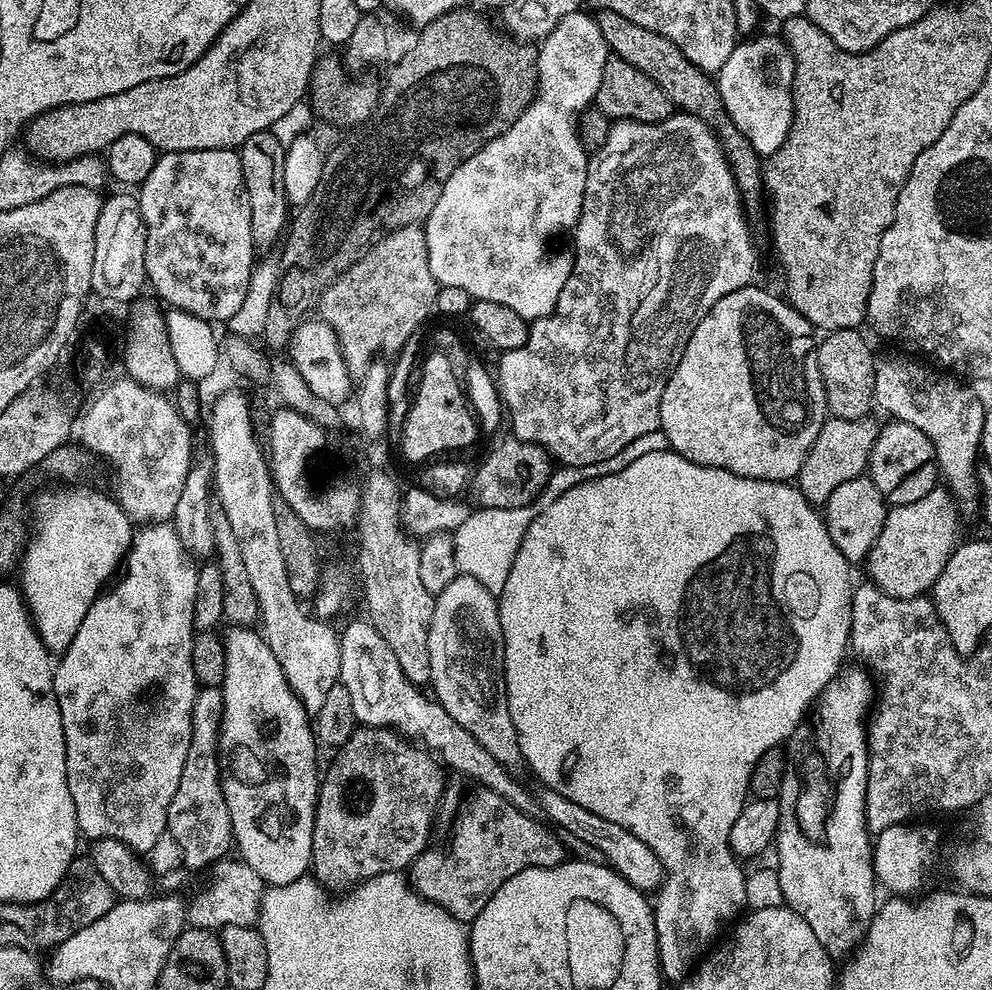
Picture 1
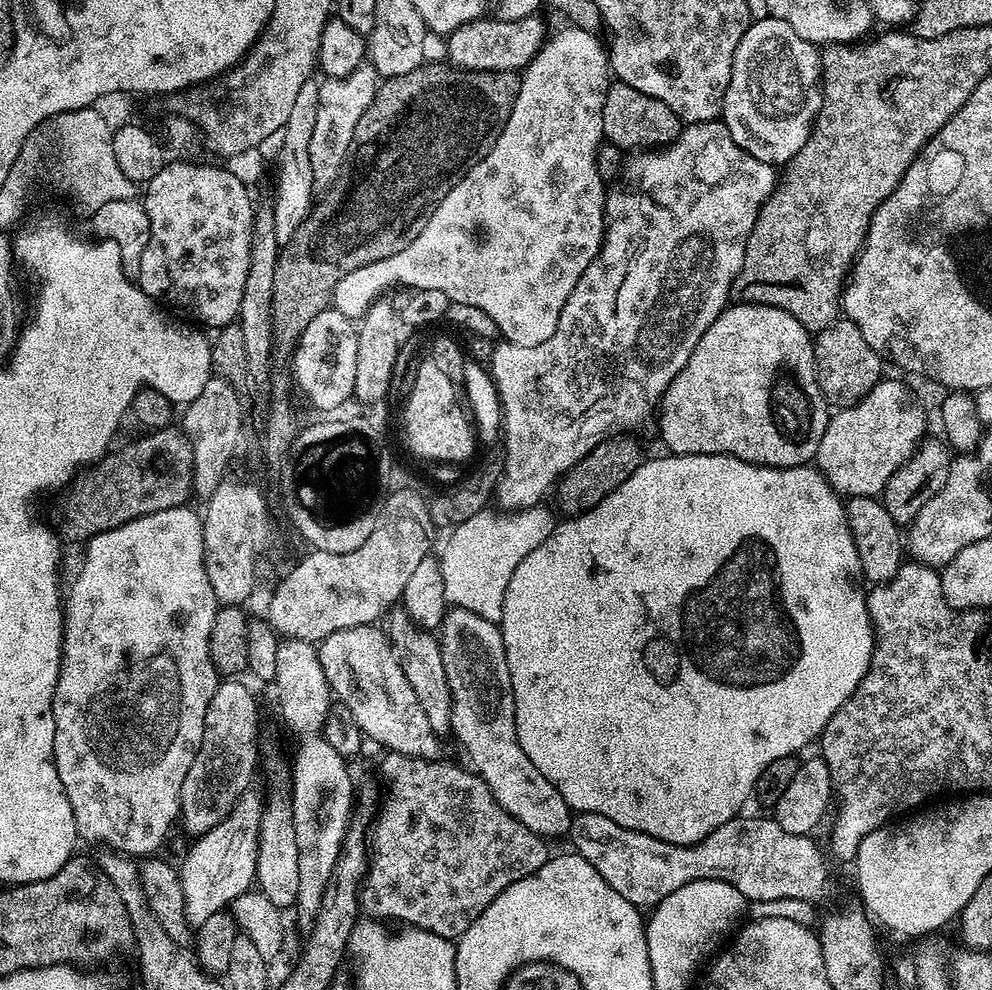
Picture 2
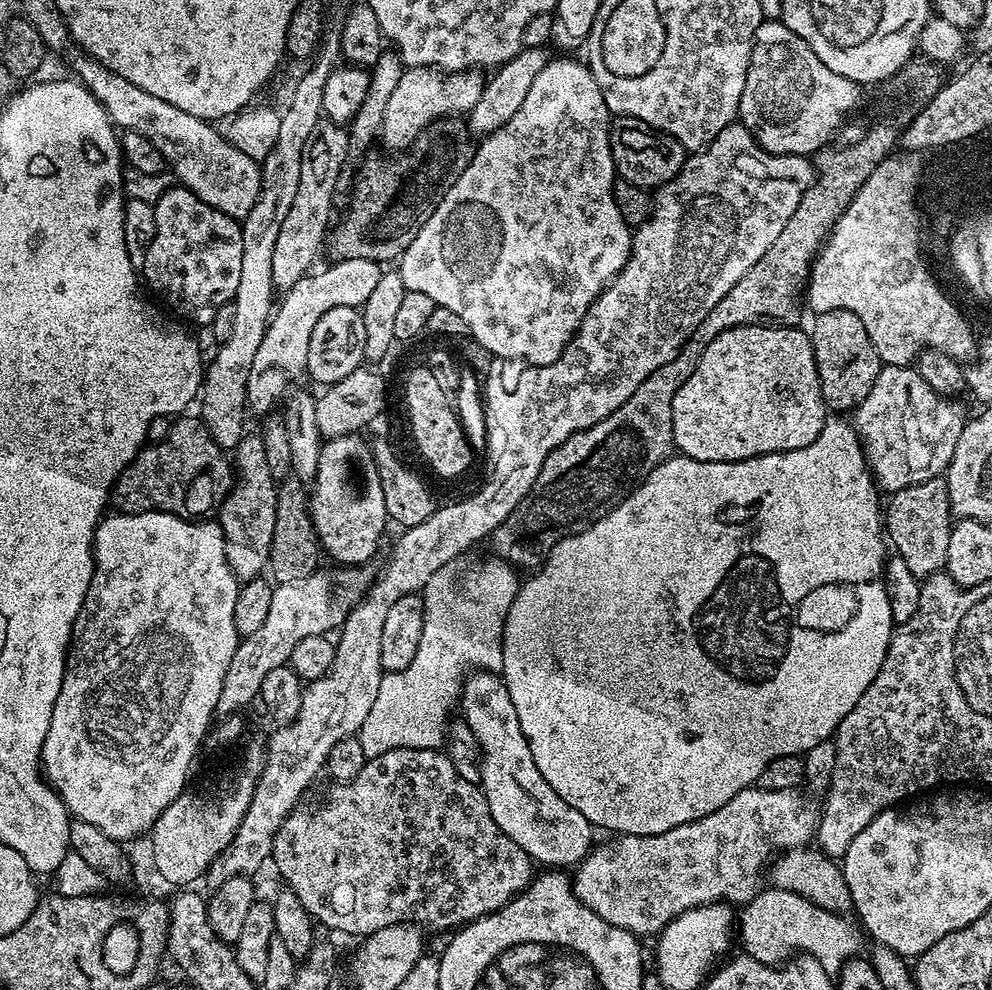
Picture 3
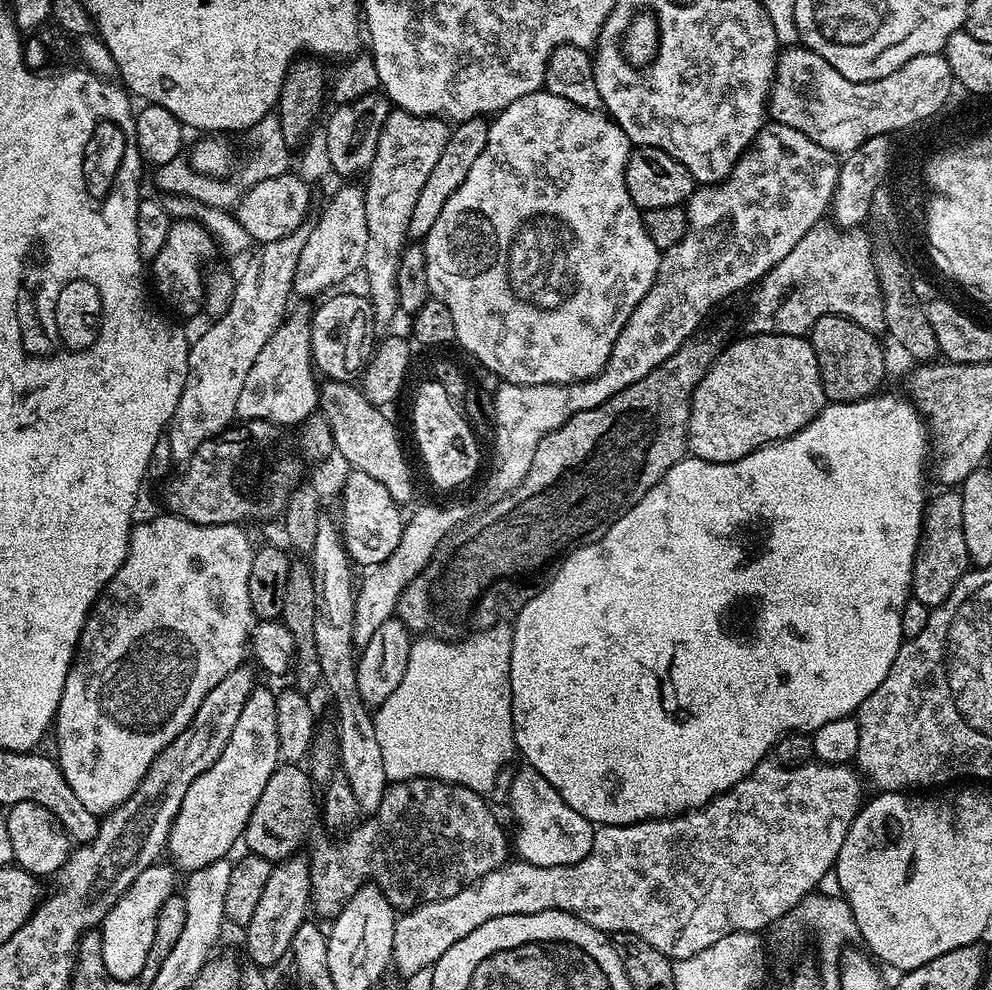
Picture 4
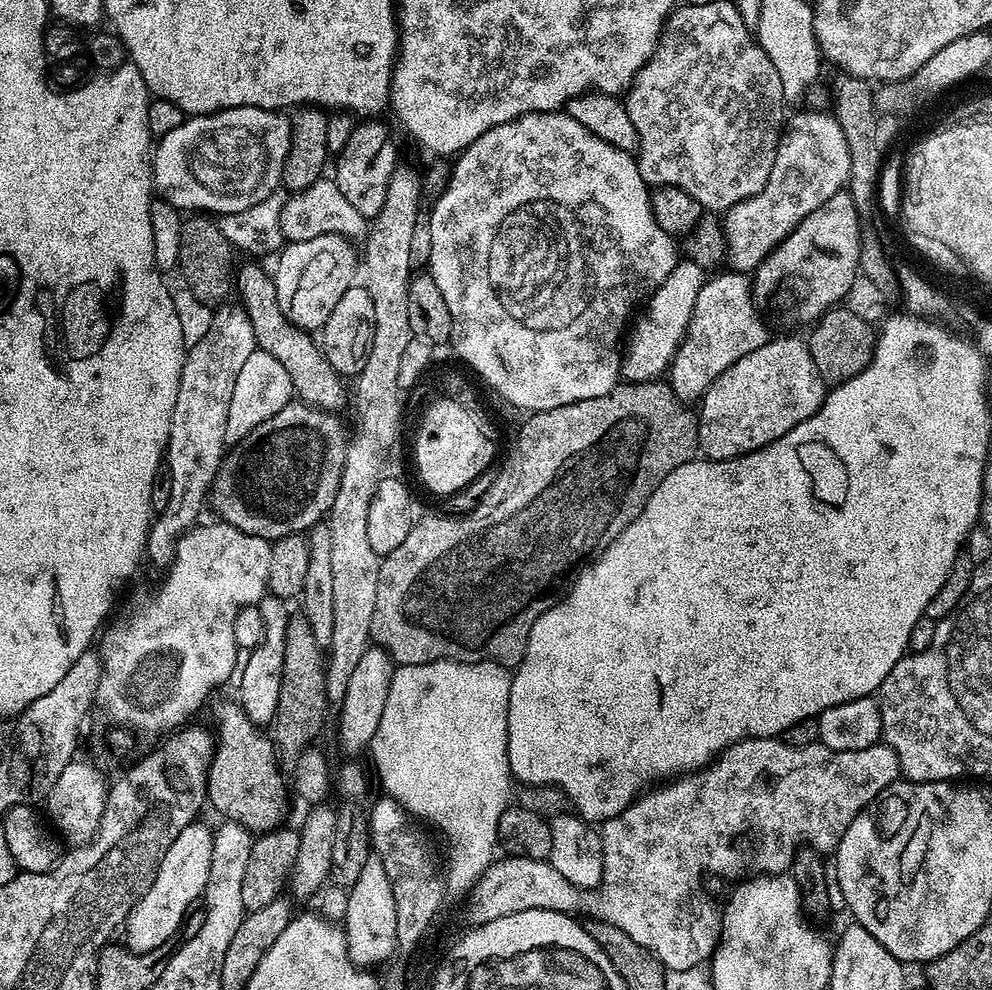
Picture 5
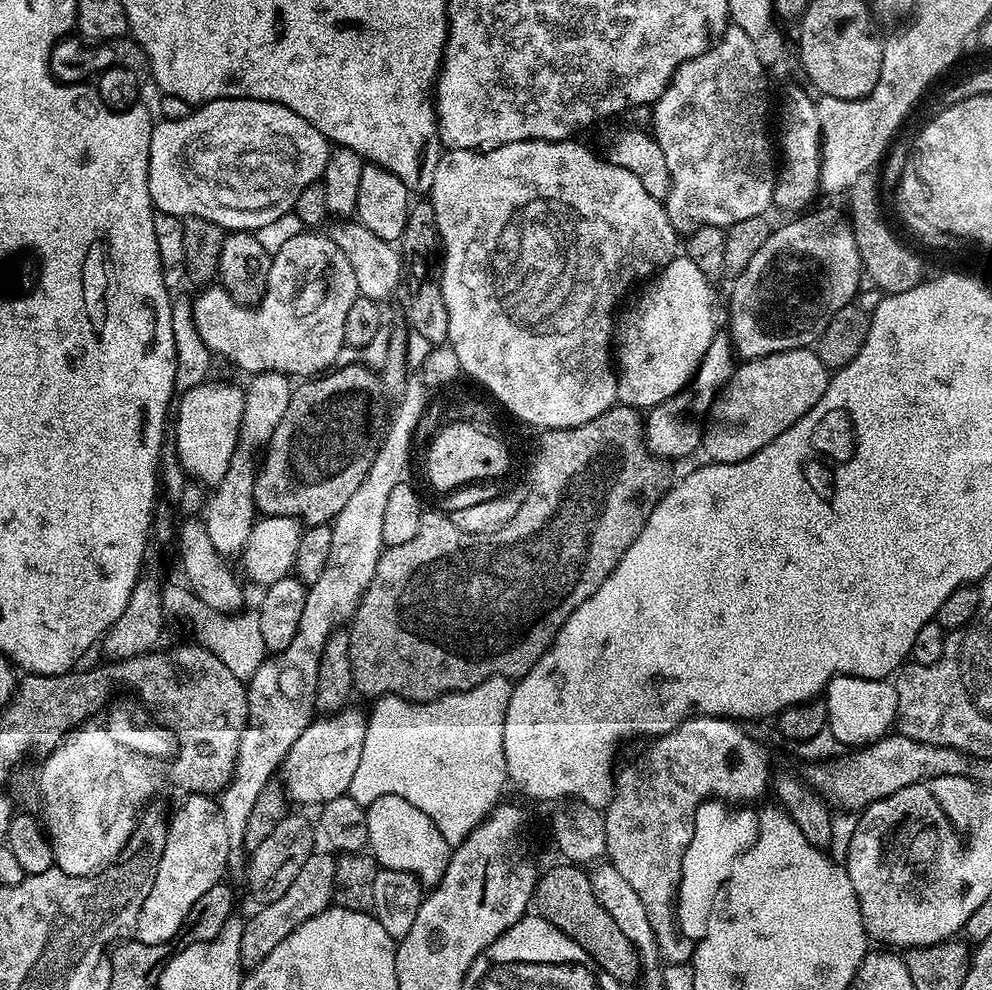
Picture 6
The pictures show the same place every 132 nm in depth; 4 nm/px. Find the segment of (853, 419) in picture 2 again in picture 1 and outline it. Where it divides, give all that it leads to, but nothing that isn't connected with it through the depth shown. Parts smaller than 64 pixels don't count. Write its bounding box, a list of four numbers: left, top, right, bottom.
[798,418,878,506]

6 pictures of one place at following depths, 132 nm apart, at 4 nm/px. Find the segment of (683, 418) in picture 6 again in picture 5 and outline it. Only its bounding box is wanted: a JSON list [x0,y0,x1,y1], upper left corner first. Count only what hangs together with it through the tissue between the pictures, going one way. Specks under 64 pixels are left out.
[666,270,770,402]

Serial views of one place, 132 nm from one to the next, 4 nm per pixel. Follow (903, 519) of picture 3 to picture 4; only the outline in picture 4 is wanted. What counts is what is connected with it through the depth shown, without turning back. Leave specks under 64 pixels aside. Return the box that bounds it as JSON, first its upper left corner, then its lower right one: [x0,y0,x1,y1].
[911,490,970,609]

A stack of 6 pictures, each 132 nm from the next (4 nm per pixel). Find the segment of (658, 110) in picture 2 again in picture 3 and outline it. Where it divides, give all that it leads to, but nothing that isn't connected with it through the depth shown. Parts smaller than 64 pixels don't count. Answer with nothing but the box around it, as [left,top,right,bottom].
[610,116,686,190]

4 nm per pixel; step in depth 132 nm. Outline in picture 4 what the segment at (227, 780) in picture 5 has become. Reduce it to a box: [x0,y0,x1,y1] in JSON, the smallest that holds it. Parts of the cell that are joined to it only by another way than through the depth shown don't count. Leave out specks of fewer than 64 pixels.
[242,763,318,862]

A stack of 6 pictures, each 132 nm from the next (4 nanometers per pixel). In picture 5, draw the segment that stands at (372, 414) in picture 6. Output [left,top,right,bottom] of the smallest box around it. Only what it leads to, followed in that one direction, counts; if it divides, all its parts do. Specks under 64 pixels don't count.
[210,402,350,542]

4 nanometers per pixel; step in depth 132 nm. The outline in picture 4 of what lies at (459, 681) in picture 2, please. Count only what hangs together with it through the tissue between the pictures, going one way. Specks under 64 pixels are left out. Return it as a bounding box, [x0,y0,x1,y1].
[508,766,594,866]

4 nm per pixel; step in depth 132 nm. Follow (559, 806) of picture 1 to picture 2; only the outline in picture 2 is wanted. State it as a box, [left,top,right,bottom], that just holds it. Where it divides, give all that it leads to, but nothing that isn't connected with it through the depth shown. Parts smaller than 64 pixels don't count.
[567,812,832,910]

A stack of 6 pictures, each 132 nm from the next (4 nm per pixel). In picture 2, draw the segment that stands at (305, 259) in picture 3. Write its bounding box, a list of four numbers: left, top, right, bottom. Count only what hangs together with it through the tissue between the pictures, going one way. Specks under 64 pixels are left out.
[309,62,378,190]

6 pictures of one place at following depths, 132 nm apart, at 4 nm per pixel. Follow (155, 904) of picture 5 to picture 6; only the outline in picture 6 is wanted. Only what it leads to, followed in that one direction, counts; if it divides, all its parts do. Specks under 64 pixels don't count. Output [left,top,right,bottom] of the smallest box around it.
[135,794,229,945]

